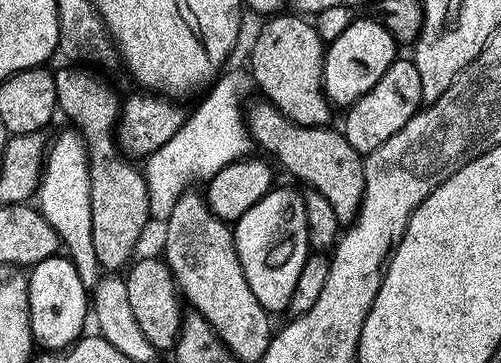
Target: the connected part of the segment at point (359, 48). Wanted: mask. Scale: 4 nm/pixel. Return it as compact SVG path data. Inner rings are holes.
M370 17L353 19L350 26L332 40L325 49L324 56L324 93L333 105L342 108L351 104L371 90L382 78L389 66L398 58L398 45L393 36L379 22Z

